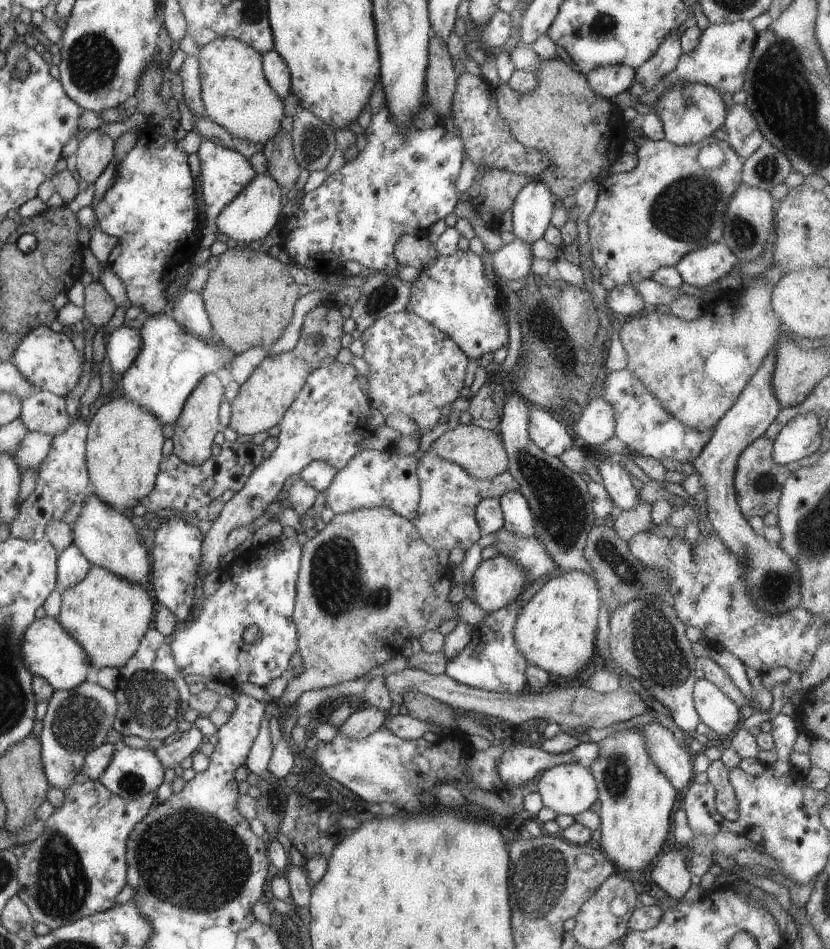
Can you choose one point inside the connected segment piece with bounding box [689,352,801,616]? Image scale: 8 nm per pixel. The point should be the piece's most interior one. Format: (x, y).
(772, 580)

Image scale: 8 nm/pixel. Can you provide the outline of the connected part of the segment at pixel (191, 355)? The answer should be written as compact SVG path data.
M163 312L153 316L147 314L137 334L141 340L139 352L119 380L122 396L153 414L161 425L173 424L179 418L185 398L205 374L215 374L215 370L230 367L235 358L220 341L203 342L197 336L193 338L193 334Z

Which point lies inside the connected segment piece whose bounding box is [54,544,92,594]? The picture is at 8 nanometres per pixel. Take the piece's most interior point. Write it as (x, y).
(71, 567)

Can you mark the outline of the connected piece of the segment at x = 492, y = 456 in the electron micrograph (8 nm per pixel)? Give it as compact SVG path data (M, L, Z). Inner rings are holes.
M458 424L451 430L447 429L437 440L431 442L428 449L428 453L457 464L475 480L493 478L507 469L507 456L496 430L491 431L477 428L477 426Z

